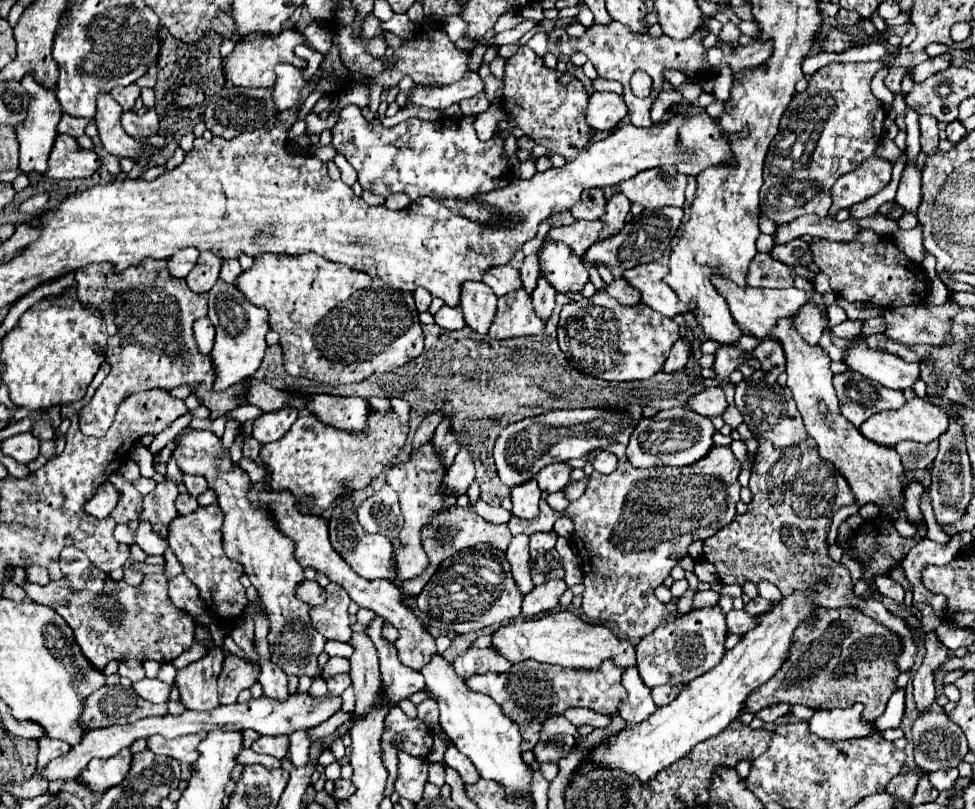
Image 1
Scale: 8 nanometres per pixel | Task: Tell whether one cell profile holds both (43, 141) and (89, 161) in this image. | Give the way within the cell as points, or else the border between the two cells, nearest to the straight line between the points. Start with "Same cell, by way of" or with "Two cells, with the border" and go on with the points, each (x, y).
Two cells, with the border (47, 171), (49, 156), (51, 155), (51, 150), (53, 149), (58, 134)

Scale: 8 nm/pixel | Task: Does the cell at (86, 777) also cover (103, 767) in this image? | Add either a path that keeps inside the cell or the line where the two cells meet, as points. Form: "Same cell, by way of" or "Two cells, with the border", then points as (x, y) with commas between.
Same cell, by way of (94, 776)

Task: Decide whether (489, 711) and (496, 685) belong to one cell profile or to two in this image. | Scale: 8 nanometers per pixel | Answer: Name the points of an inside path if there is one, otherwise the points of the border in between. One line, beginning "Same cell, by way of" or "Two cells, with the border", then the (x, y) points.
Two cells, with the border (466, 679), (466, 685), (471, 690), (493, 698), (505, 711), (505, 714), (517, 722), (522, 734), (520, 745), (522, 753)

